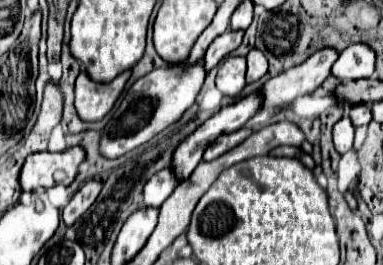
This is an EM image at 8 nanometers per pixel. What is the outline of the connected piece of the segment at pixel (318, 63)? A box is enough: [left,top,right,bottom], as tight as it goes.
[262,51,338,107]

